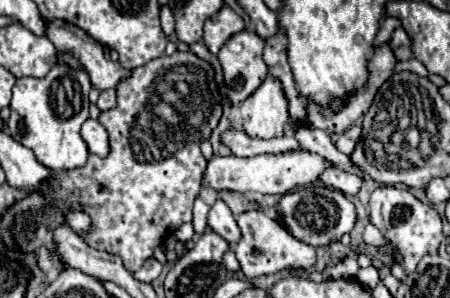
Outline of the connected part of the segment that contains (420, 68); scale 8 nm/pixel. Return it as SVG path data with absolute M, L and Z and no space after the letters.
M410 58L410 60L406 60L406 62L398 62L398 64L396 64L396 72L402 72L402 70L418 72L418 76L426 76L426 78L428 78L428 72L426 72L424 64L420 64L416 58Z

